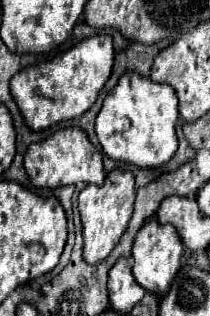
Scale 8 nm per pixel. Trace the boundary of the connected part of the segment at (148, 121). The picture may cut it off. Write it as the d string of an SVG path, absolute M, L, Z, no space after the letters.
M127 70L103 100L95 122L95 132L103 152L109 158L129 162L139 168L157 168L169 162L177 150L177 116L177 98L171 86L151 82L147 76Z

